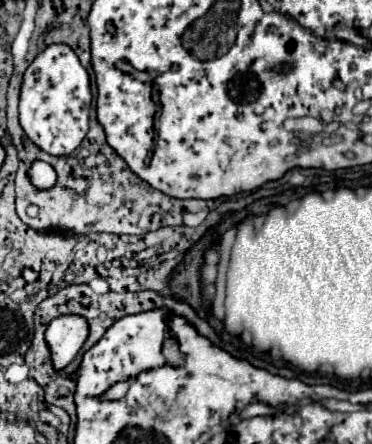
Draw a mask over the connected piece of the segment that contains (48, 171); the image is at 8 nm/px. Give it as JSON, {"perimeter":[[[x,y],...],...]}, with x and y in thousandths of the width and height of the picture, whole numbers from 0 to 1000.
{"perimeter":[[[97,360],[81,374],[75,396],[81,396],[81,410],[97,428],[134,428],[151,419],[151,383],[113,360]]]}

